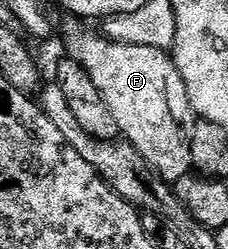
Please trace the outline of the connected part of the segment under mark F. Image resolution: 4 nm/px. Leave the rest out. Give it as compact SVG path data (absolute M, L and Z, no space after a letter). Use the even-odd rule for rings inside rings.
M79 18L64 22L66 55L76 60L93 78L93 86L101 90L113 118L117 118L122 139L128 140L164 180L174 182L188 175L193 168L191 130L197 117L174 59L164 49L117 42L83 24Z

